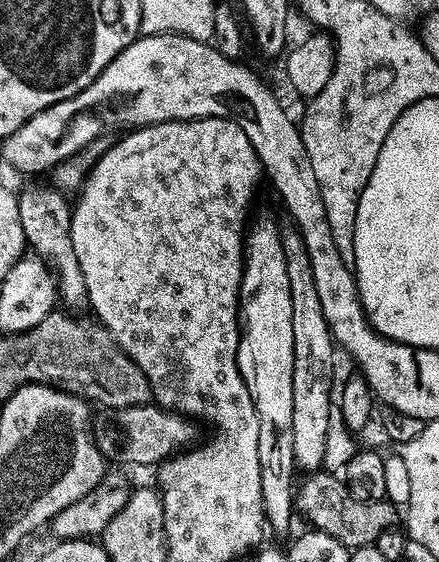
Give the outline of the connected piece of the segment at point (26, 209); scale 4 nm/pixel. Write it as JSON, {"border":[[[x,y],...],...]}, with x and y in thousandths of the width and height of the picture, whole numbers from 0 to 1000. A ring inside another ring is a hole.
{"border":[[[123,331],[66,336],[62,343],[43,349],[48,402],[57,402],[57,423],[68,447],[87,461],[100,463],[107,475],[123,482],[141,546],[164,557],[189,559],[203,548],[198,511],[194,509],[194,488],[185,488],[185,466],[175,466],[175,445],[166,445],[166,423],[162,422],[166,367],[153,356],[155,351]]]}

